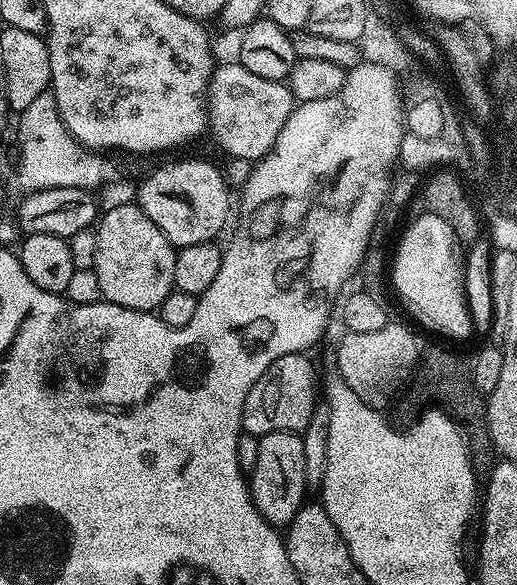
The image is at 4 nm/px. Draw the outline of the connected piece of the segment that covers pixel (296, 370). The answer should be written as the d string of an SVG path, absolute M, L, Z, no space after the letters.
M305 353L283 355L267 367L267 371L251 387L243 403L241 428L246 433L260 435L263 433L300 434L309 426L314 409L319 405L319 373L313 370Z

